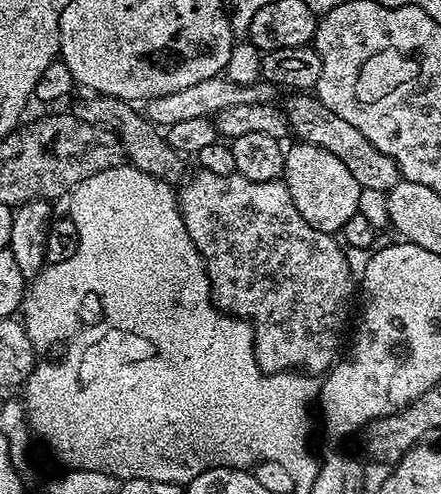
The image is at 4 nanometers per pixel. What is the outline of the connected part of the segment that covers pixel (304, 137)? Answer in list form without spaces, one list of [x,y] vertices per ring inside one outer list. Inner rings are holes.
[[[295,91],[288,97],[291,98],[287,105],[282,106],[282,111],[287,116],[288,130],[292,134],[296,133],[300,142],[321,147],[329,151],[329,155],[337,155],[337,159],[341,159],[341,163],[345,163],[345,167],[353,174],[353,179],[357,179],[360,189],[368,194],[386,195],[401,180],[397,163],[393,163],[385,151],[373,147],[373,143],[369,143],[369,139],[365,139],[365,135],[361,135],[353,123],[345,123],[341,115],[333,115],[333,111],[329,111],[329,107],[325,107],[318,96],[307,91]]]

